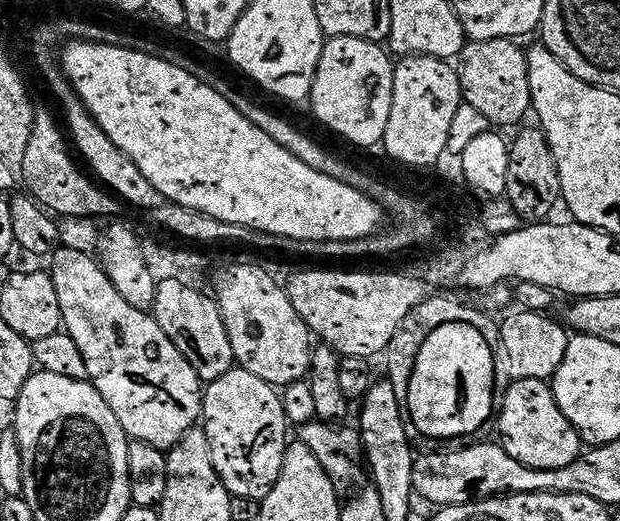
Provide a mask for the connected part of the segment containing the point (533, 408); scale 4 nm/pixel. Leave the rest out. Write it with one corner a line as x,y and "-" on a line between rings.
518,379
504,395
504,412
500,415
502,446
510,457
534,470
558,470
581,458
581,432
564,415
556,393
542,379

